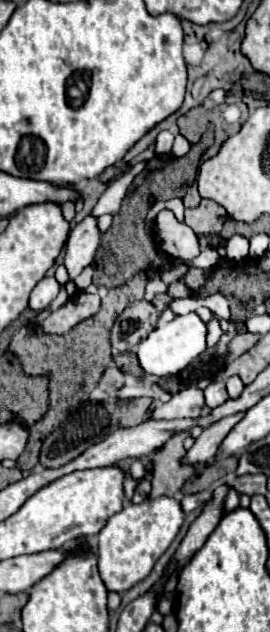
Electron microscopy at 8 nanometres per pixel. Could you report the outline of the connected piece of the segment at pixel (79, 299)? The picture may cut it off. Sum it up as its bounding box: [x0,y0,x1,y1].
[44,293,100,333]

